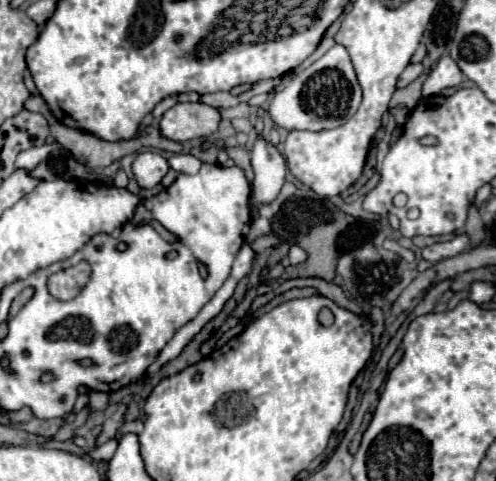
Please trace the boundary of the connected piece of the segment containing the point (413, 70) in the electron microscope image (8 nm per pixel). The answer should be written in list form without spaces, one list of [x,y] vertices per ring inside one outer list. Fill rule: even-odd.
[[[409,63],[409,65],[405,67],[405,71],[401,73],[401,77],[399,77],[399,81],[397,81],[397,87],[409,85],[417,75],[421,75],[421,71],[423,71],[423,65],[421,65],[421,63]]]

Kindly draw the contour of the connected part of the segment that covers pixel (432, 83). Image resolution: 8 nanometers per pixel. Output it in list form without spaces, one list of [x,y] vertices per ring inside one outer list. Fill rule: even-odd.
[[[445,55],[445,57],[441,57],[441,59],[433,65],[431,73],[427,75],[427,79],[425,79],[425,83],[423,83],[423,97],[439,95],[443,89],[455,87],[455,85],[459,85],[461,81],[463,81],[461,69],[457,67],[457,63],[455,63],[449,55]]]

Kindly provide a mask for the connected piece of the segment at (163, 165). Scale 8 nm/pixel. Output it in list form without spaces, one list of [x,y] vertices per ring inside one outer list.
[[[143,151],[133,161],[133,175],[135,175],[139,187],[143,187],[143,189],[151,189],[157,183],[161,183],[161,179],[167,175],[167,171],[169,171],[169,163],[161,153]]]

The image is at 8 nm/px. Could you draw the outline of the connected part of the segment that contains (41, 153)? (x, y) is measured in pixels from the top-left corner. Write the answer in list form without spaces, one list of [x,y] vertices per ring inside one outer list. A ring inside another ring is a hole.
[[[56,142],[46,143],[41,147],[33,147],[33,149],[27,149],[23,151],[17,161],[15,161],[15,169],[25,169],[25,171],[31,171],[39,161],[43,161],[51,151],[55,149],[62,149]]]

